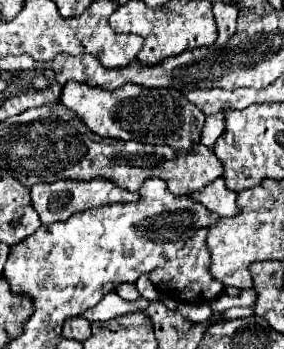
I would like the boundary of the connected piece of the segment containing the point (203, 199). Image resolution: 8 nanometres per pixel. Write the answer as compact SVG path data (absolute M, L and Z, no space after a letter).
M222 177L216 179L214 183L206 185L206 189L202 189L200 193L192 195L198 203L202 203L208 211L216 213L218 217L234 217L238 213L236 207L236 193L226 189Z

